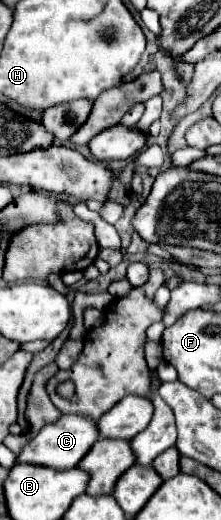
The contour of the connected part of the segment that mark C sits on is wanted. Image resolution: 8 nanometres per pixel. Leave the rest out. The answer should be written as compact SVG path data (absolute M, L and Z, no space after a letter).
M61 415L59 421L45 425L37 437L33 437L17 455L17 463L31 463L31 465L43 465L51 469L71 469L75 467L81 457L93 447L93 443L99 439L99 431L93 419L81 417L81 415Z

